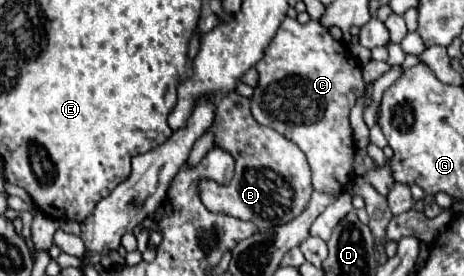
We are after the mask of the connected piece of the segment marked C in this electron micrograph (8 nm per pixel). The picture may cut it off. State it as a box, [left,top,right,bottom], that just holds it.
[252,17,364,193]

